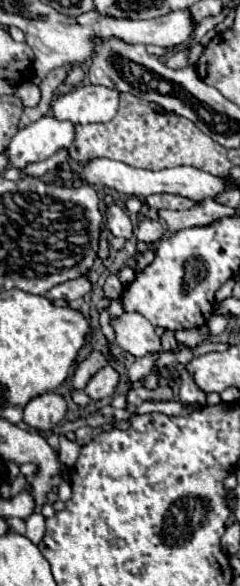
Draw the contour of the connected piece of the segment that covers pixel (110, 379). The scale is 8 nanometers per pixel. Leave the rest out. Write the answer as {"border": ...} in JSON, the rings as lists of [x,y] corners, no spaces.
{"border":[[[107,365],[91,377],[91,381],[85,387],[85,393],[91,399],[105,399],[115,393],[117,385],[119,385],[119,373],[111,365]]]}

